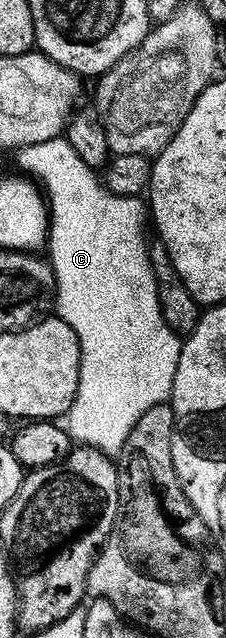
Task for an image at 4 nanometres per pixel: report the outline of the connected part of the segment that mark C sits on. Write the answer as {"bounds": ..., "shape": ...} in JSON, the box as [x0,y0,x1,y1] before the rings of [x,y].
{"bounds":[16,136,182,456],"shape":[[[63,136],[43,141],[42,144],[29,145],[16,151],[18,166],[23,170],[22,173],[28,174],[35,179],[46,196],[47,207],[50,212],[49,236],[47,239],[48,261],[53,268],[53,274],[56,276],[56,295],[55,312],[56,315],[70,324],[80,342],[80,370],[79,386],[76,388],[75,400],[72,402],[72,408],[65,416],[65,426],[70,437],[79,444],[95,447],[105,454],[115,456],[120,453],[131,428],[138,422],[139,417],[144,412],[154,406],[156,403],[166,402],[170,399],[173,390],[175,368],[179,360],[182,339],[173,329],[163,320],[162,310],[159,308],[158,284],[154,276],[154,268],[150,264],[149,243],[147,244],[144,236],[145,222],[147,226],[147,208],[140,197],[117,195],[106,188],[100,180],[98,173],[89,165],[84,164],[75,153],[69,141]]]}

